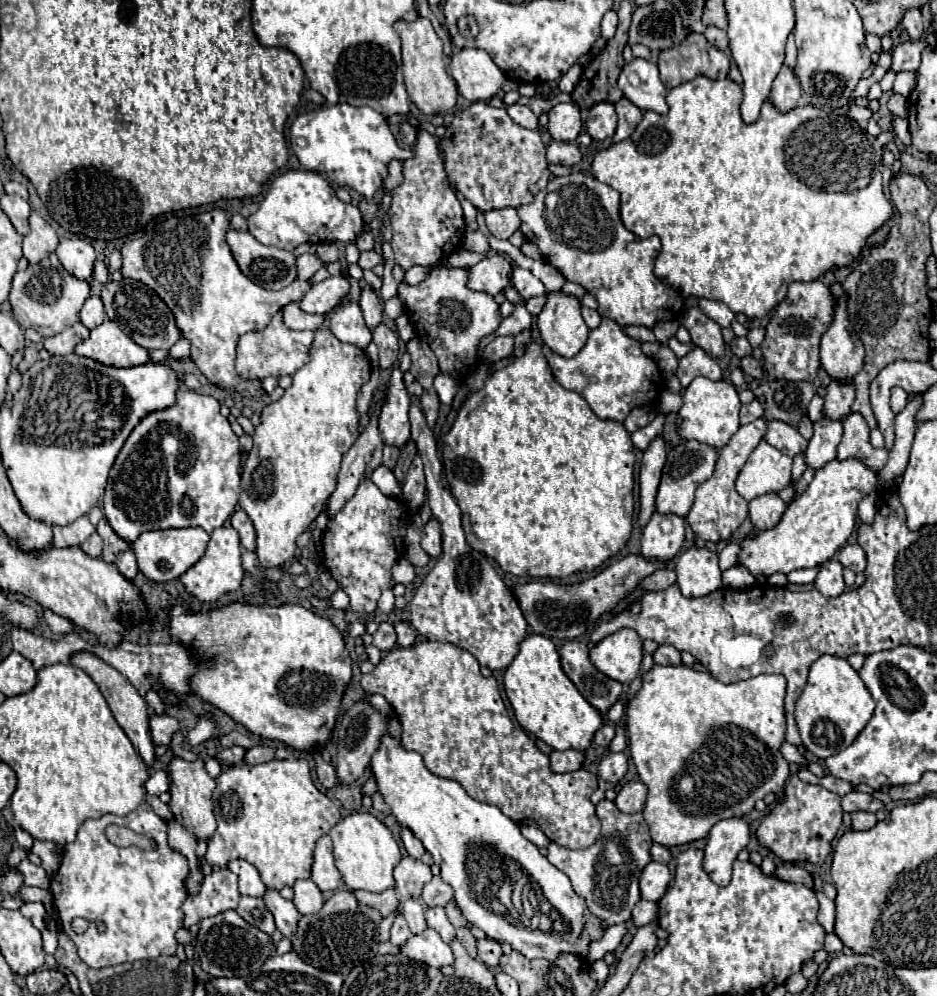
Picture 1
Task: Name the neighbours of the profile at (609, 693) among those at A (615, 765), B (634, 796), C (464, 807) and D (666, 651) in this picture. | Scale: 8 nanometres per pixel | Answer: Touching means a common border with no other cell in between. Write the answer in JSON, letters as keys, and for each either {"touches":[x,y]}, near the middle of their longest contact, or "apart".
{"A":"apart","B":"apart","C":"apart","D":"apart"}

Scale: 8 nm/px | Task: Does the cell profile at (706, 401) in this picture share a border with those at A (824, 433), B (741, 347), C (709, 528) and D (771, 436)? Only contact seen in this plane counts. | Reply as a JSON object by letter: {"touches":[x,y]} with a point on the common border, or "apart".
{"A":"apart","B":"apart","C":{"touches":[730,438]},"D":"apart"}

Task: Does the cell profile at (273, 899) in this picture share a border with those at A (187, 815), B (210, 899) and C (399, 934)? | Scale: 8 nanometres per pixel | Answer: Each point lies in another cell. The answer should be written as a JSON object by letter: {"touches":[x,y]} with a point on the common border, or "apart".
{"A":"apart","B":"apart","C":"apart"}

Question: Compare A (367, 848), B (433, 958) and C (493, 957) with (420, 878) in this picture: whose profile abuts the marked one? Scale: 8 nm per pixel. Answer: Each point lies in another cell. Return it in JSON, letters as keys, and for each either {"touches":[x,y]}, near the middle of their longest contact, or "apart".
{"A":{"touches":[393,872]},"B":"apart","C":"apart"}

